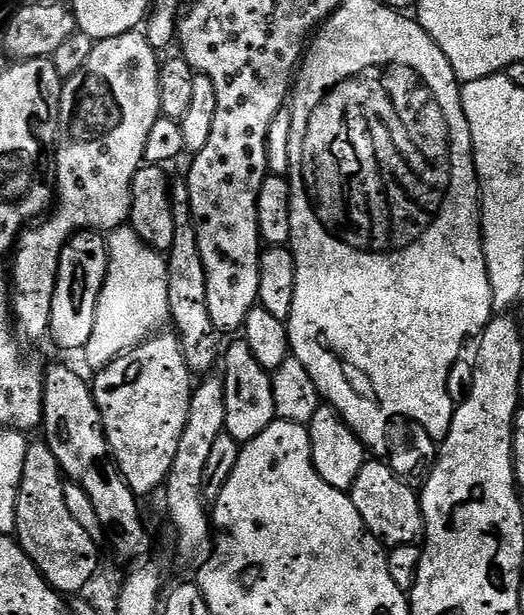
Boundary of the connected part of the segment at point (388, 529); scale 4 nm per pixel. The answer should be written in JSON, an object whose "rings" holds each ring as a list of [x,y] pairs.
{"rings":[[[368,460],[351,485],[349,493],[367,530],[384,547],[411,546],[424,537],[423,503],[420,495],[401,480],[397,480],[386,461]]]}

